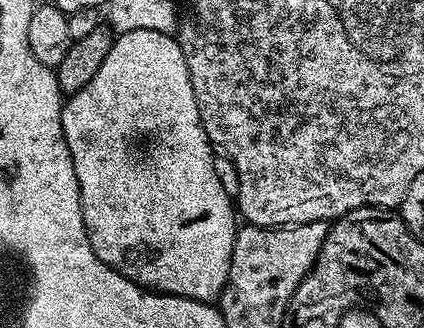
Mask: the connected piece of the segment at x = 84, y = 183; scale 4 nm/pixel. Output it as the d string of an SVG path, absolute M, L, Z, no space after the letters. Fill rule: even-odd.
M131 30L120 33L114 39L111 48L107 50L107 56L103 58L103 64L96 71L95 78L91 78L91 82L87 82L83 90L72 93L64 101L61 125L67 150L71 150L75 178L79 182L87 238L98 258L143 288L155 292L169 292L173 296L186 296L192 300L216 301L225 288L231 270L231 250L235 246L239 216L235 211L234 197L229 196L227 190L223 190L223 182L219 182L219 174L215 170L215 148L210 144L209 136L203 130L203 122L199 118L199 106L195 102L195 90L187 74L187 62L183 58L181 45L176 39L167 34L159 34L155 30Z

